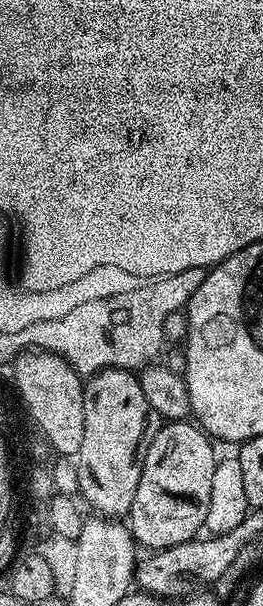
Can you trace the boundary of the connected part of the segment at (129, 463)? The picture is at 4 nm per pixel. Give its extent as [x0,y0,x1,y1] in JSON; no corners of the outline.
[76,369,160,519]

